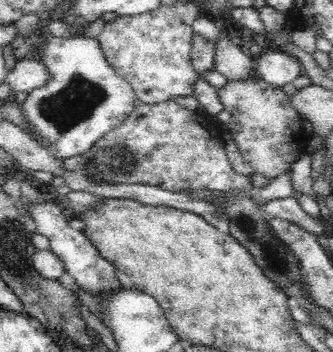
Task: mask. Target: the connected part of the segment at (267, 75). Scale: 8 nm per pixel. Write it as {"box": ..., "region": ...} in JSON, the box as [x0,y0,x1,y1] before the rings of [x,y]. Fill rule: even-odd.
{"box":[255,51,302,88],"region":[[[268,51],[256,60],[255,74],[266,83],[281,88],[292,84],[302,74],[300,65],[298,59],[286,51]]]}

